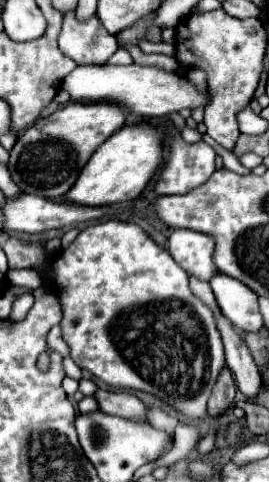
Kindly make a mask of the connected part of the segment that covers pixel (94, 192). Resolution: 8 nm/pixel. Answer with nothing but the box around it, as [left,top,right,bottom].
[68,124,162,206]

